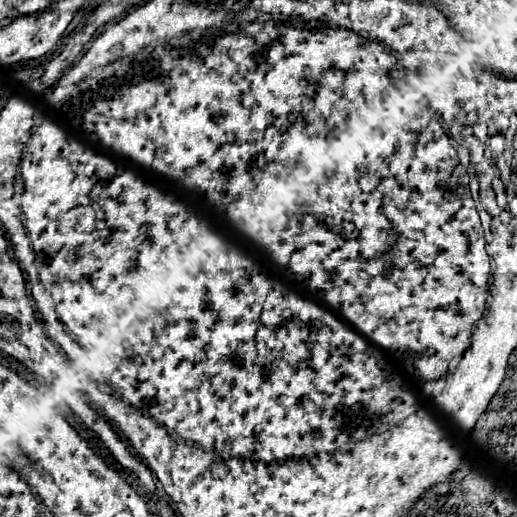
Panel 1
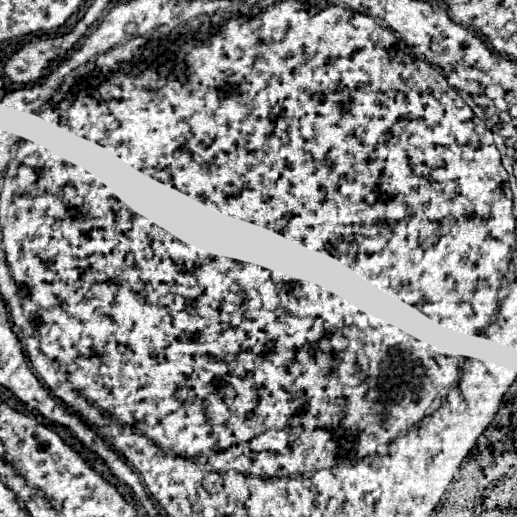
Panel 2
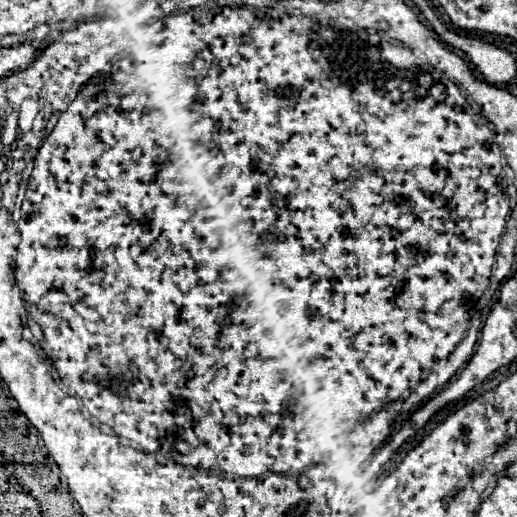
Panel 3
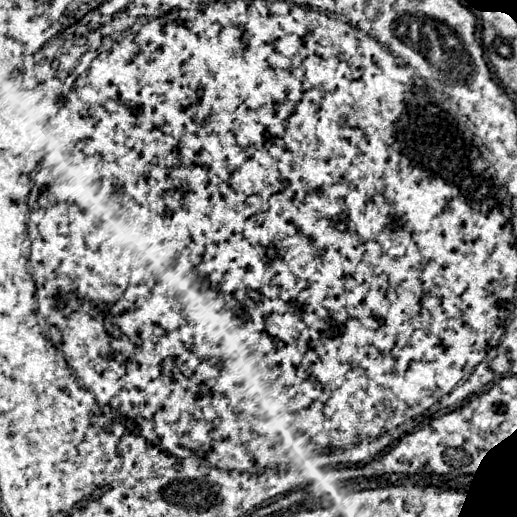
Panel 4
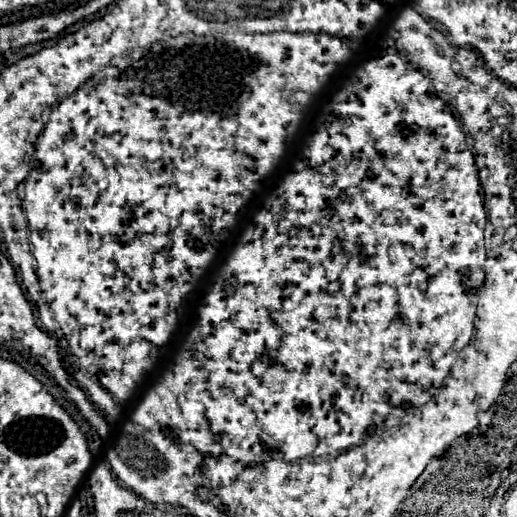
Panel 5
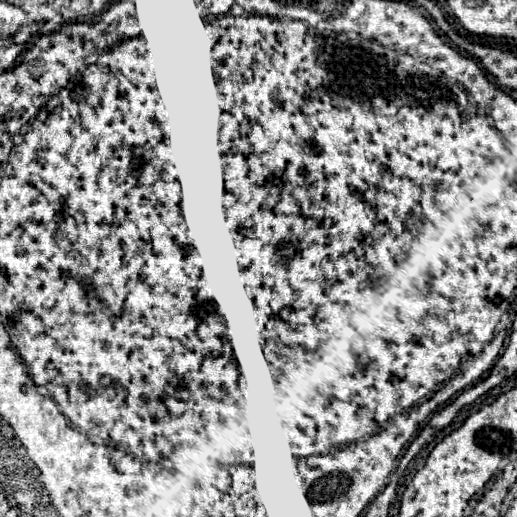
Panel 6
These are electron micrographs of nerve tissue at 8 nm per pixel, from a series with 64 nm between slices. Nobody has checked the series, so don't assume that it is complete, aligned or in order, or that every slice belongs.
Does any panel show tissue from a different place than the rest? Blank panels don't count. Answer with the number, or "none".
none

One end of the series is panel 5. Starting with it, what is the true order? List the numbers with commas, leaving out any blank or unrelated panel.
5, 4, 6, 3, 2, 1

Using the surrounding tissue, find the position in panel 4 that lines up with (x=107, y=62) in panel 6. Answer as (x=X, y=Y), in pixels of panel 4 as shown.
(x=248, y=10)

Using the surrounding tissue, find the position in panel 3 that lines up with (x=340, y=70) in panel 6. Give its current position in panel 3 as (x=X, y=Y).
(x=335, y=58)

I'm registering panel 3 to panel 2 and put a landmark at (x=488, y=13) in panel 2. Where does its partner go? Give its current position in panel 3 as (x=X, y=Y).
(x=33, y=24)

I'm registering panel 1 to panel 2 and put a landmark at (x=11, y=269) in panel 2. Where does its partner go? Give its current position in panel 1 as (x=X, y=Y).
(x=30, y=242)

